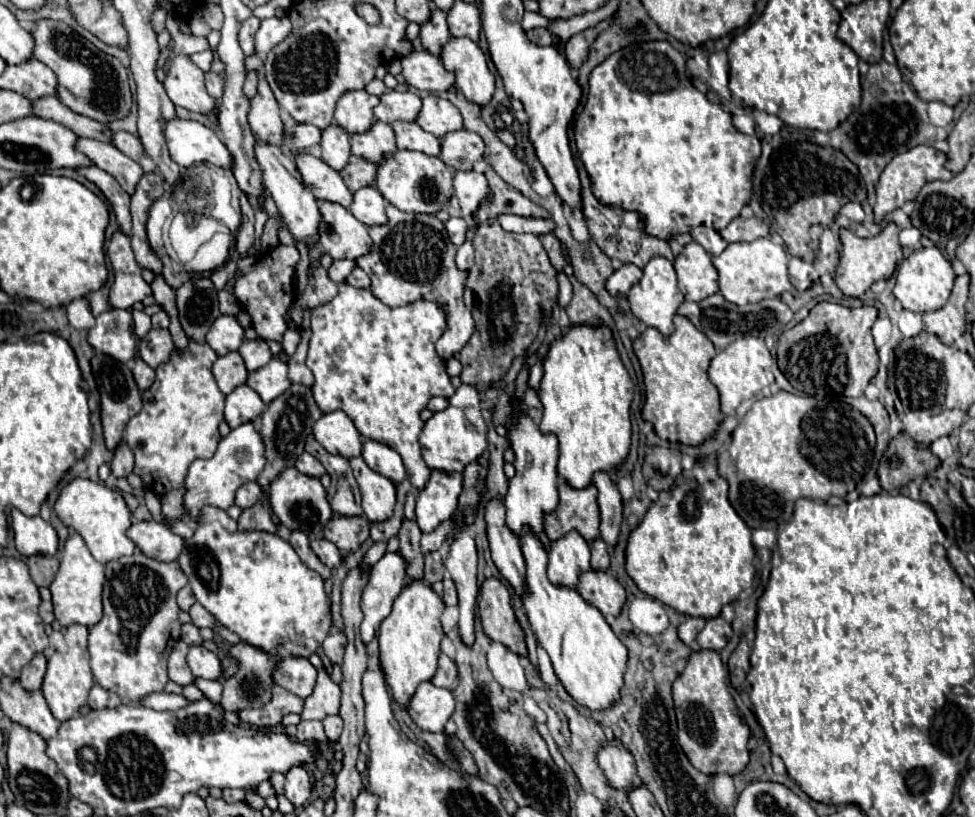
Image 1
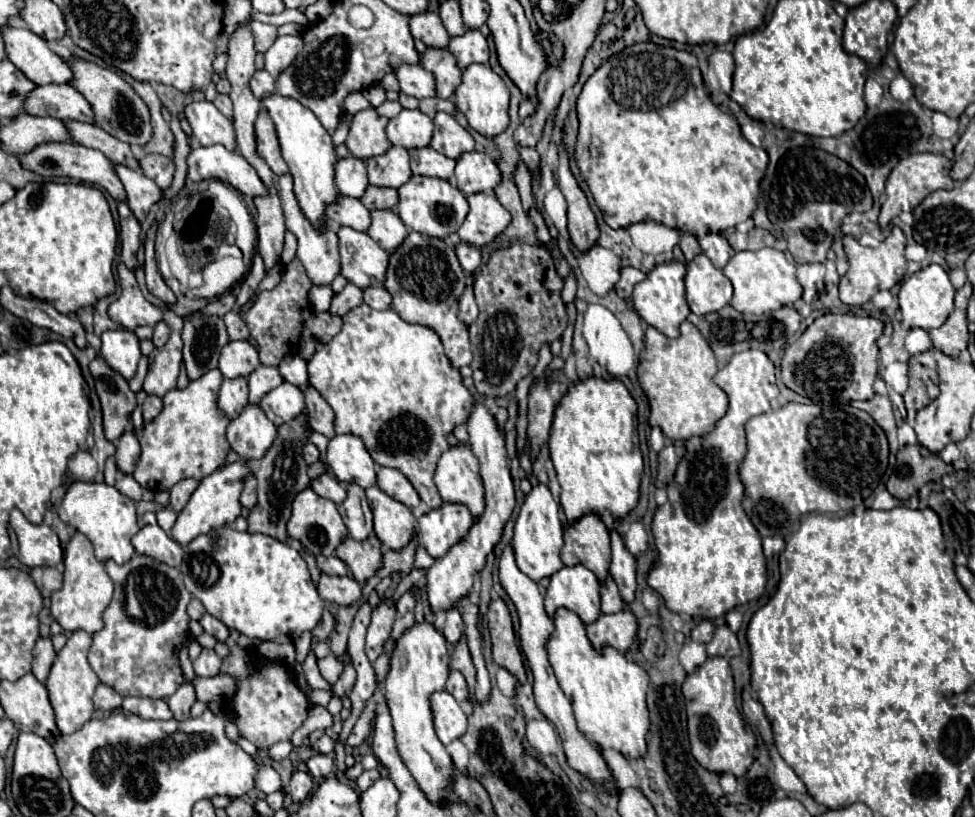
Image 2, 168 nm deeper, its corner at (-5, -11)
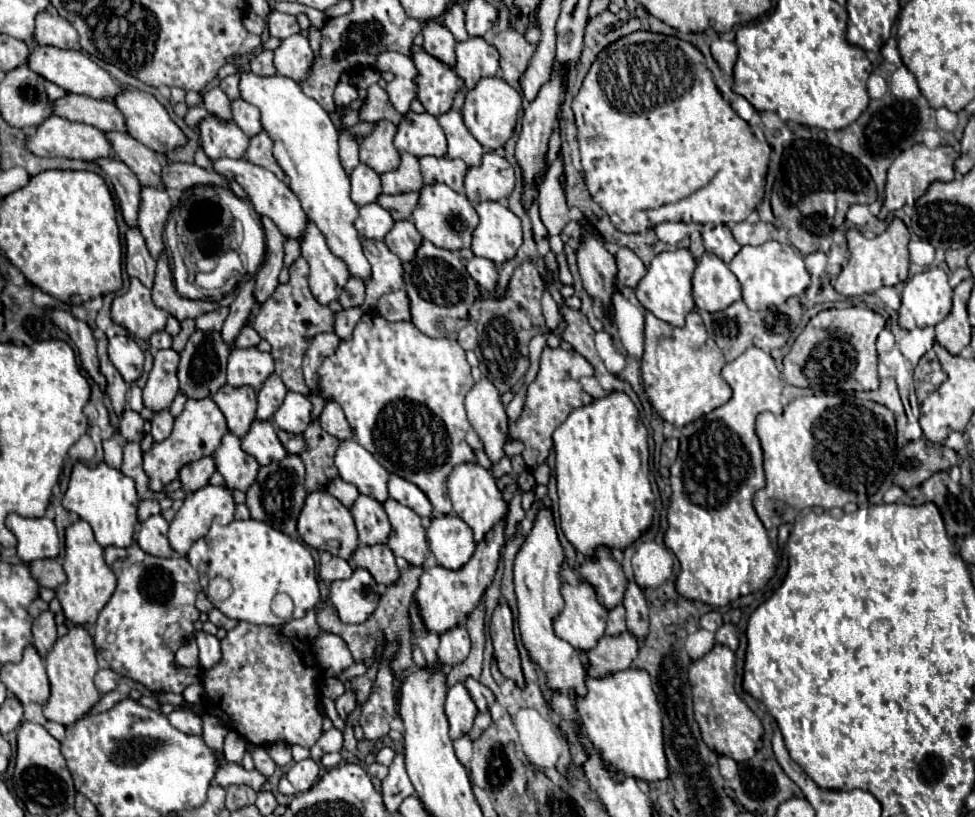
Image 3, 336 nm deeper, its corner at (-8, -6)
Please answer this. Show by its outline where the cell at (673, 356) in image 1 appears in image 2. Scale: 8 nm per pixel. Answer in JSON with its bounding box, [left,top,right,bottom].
[638,327,728,441]

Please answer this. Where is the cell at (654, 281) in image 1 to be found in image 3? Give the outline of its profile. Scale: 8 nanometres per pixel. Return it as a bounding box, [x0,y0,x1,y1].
[637,248,695,326]

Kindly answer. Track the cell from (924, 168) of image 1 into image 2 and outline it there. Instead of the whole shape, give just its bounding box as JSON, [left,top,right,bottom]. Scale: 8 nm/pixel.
[878,153,954,229]

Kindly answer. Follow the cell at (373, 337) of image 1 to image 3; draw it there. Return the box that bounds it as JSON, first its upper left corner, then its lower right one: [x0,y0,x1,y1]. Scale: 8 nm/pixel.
[319,314,477,516]

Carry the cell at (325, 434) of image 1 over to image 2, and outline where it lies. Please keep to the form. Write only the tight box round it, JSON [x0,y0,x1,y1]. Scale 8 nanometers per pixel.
[326,435,376,489]

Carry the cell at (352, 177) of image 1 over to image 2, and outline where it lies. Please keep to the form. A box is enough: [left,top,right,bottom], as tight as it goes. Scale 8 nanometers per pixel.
[360,185,398,209]

